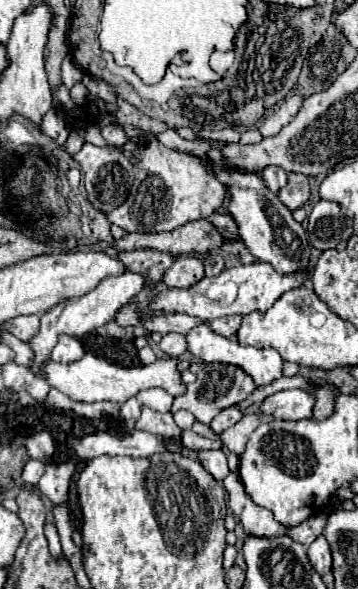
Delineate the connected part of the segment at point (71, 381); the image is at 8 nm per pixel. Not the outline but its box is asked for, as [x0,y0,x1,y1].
[42,354,184,402]

